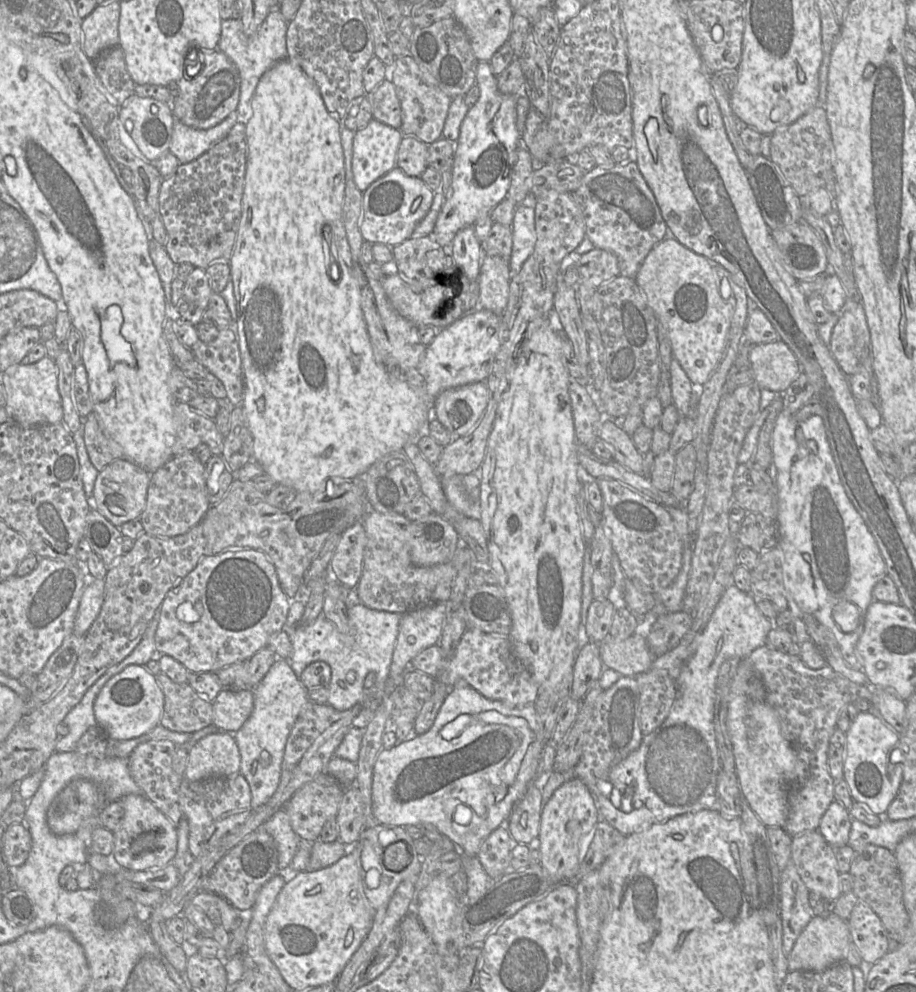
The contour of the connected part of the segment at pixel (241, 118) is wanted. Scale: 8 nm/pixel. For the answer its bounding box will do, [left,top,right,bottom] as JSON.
[217,8,288,124]

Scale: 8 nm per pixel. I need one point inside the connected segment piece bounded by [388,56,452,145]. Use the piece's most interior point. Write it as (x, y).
(424, 108)

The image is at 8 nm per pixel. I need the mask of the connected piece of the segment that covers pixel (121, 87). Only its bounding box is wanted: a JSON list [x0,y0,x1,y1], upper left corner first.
[93,46,135,105]

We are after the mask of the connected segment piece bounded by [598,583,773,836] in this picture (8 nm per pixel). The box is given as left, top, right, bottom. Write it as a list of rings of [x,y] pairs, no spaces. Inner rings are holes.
[[[734,583],[725,589],[701,634],[694,653],[676,679],[676,698],[667,718],[653,732],[643,736],[638,749],[610,770],[609,779],[614,788],[632,788],[632,810],[624,812],[599,796],[598,802],[607,814],[602,816],[602,819],[605,817],[605,821],[611,826],[624,836],[629,836],[680,815],[702,810],[718,810],[717,777],[720,758],[714,729],[718,673],[723,662],[729,659],[747,658],[753,650],[767,643],[767,635],[772,627],[773,622],[760,612],[750,592],[740,590]]]

